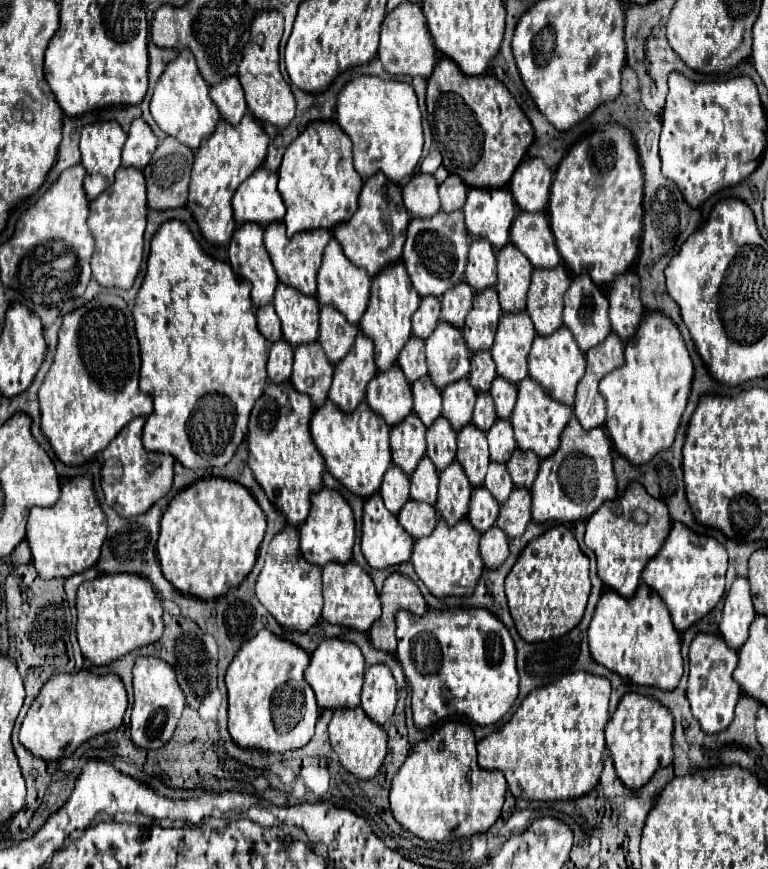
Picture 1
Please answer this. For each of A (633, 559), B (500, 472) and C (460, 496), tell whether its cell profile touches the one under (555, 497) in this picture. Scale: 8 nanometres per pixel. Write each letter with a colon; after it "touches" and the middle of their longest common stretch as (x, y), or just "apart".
A: touches (601, 505)
B: apart
C: apart

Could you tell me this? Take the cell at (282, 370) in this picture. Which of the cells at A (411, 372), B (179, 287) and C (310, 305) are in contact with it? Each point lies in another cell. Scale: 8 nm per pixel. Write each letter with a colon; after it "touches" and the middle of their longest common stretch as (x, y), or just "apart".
A: apart
B: touches (266, 362)
C: touches (288, 342)

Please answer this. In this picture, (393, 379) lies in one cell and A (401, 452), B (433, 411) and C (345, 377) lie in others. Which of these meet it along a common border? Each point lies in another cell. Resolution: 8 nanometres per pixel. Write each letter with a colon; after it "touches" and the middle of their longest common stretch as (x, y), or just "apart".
A: touches (402, 420)
B: touches (412, 397)
C: touches (367, 385)

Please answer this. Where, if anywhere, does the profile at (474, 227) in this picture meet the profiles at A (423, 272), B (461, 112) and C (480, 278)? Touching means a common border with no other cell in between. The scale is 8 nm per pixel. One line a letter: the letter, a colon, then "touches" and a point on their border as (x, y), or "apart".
A: touches (465, 224)
B: touches (488, 187)
C: touches (486, 241)

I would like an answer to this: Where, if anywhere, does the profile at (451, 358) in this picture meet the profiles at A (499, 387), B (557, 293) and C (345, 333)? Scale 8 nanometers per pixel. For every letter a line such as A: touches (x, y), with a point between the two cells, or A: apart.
A: apart
B: apart
C: apart

